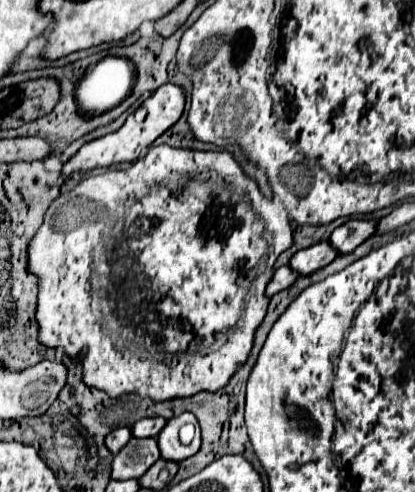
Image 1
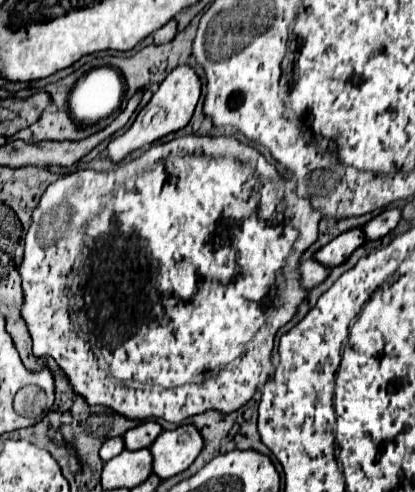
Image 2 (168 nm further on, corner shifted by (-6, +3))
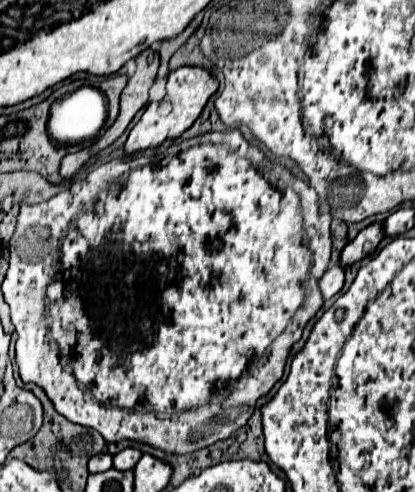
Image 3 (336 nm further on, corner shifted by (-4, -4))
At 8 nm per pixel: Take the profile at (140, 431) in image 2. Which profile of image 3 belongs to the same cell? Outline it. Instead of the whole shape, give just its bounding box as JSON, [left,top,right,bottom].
[113,447,141,471]

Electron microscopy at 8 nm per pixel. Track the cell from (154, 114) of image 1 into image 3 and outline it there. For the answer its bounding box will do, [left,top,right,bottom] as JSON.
[123,67,219,153]

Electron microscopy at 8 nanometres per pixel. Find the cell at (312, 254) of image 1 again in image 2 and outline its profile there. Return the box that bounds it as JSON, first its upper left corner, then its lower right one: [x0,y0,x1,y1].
[315,228,367,268]

